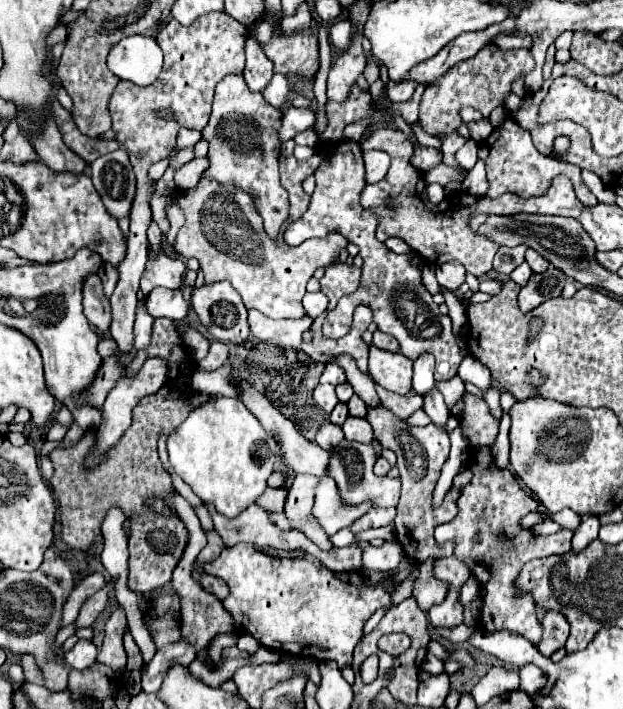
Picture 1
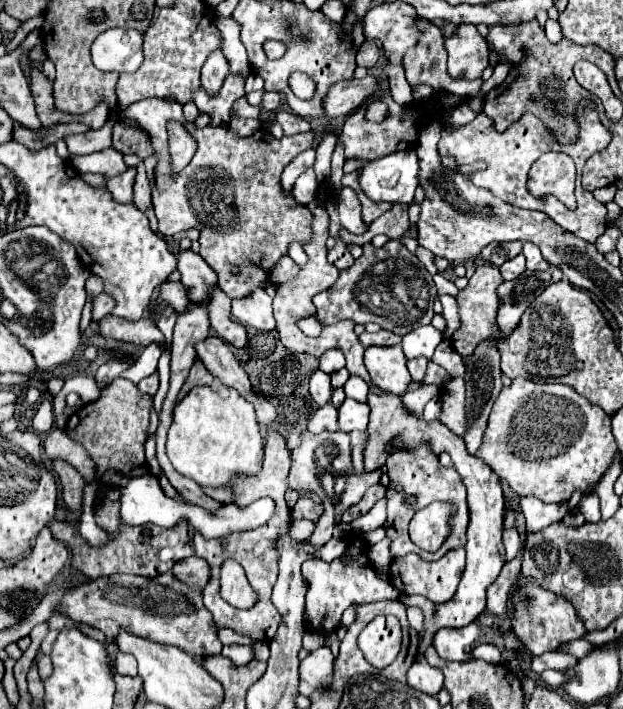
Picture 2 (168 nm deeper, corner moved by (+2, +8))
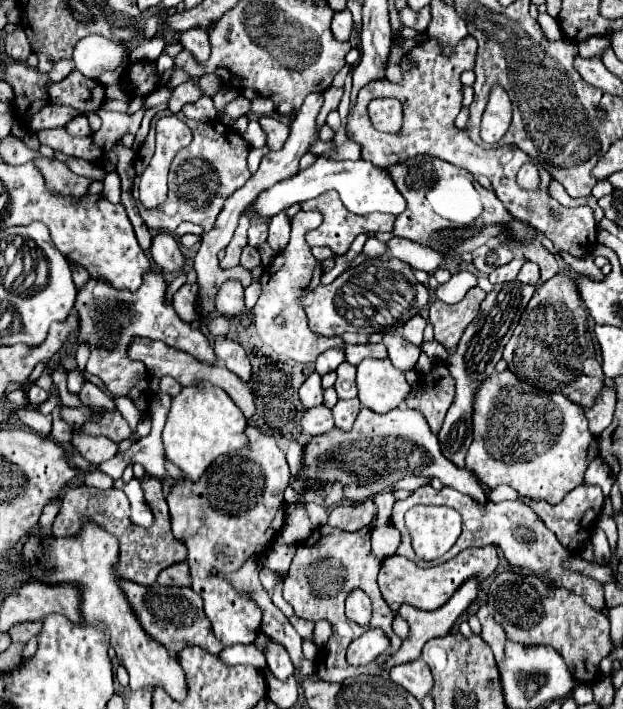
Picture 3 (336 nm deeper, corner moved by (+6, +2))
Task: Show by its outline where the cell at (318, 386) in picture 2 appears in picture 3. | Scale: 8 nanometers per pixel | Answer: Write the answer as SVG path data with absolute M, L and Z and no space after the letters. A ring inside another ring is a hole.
M311 373L307 377L307 381L299 389L299 397L301 397L301 403L305 405L305 409L311 409L315 405L323 405L323 387L321 387L319 373Z

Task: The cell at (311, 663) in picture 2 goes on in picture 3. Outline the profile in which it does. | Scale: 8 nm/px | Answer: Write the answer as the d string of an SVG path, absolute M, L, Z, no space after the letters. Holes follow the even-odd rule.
M269 641L265 647L263 647L263 653L267 657L267 667L271 669L271 673L281 679L281 681L287 681L293 673L295 673L295 667L285 651L283 645L275 643L275 641Z

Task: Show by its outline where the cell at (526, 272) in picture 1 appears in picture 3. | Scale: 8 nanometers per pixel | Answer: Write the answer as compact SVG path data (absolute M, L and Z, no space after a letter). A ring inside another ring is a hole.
M515 251L515 259L513 259L511 263L503 265L503 267L497 267L497 269L489 275L489 281L491 281L493 285L513 281L513 279L517 277L517 273L519 273L519 269L521 269L521 265L523 265L523 263L525 263L523 253L521 253L521 251Z

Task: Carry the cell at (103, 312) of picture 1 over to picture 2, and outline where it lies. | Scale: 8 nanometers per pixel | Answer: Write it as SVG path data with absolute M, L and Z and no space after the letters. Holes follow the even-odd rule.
M107 315L99 323L95 323L95 327L105 339L123 341L123 343L129 343L129 345L135 345L135 347L147 347L151 343L157 343L161 347L161 351L167 349L167 341L165 341L163 333L149 319L149 315L143 315L141 323L131 323L123 317Z

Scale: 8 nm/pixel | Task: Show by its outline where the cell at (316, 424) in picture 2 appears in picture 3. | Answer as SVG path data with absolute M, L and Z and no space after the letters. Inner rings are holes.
M325 405L307 409L301 421L303 427L303 435L307 437L317 437L317 435L325 435L327 431L331 431L333 425L333 417L331 417L331 409L327 409Z

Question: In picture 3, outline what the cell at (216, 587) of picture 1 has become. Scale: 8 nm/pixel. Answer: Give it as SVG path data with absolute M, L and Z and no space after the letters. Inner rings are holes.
M177 563L177 565L171 565L167 569L161 571L161 575L157 577L157 583L161 585L175 585L175 587L191 587L191 573L189 573L189 567L187 563Z

